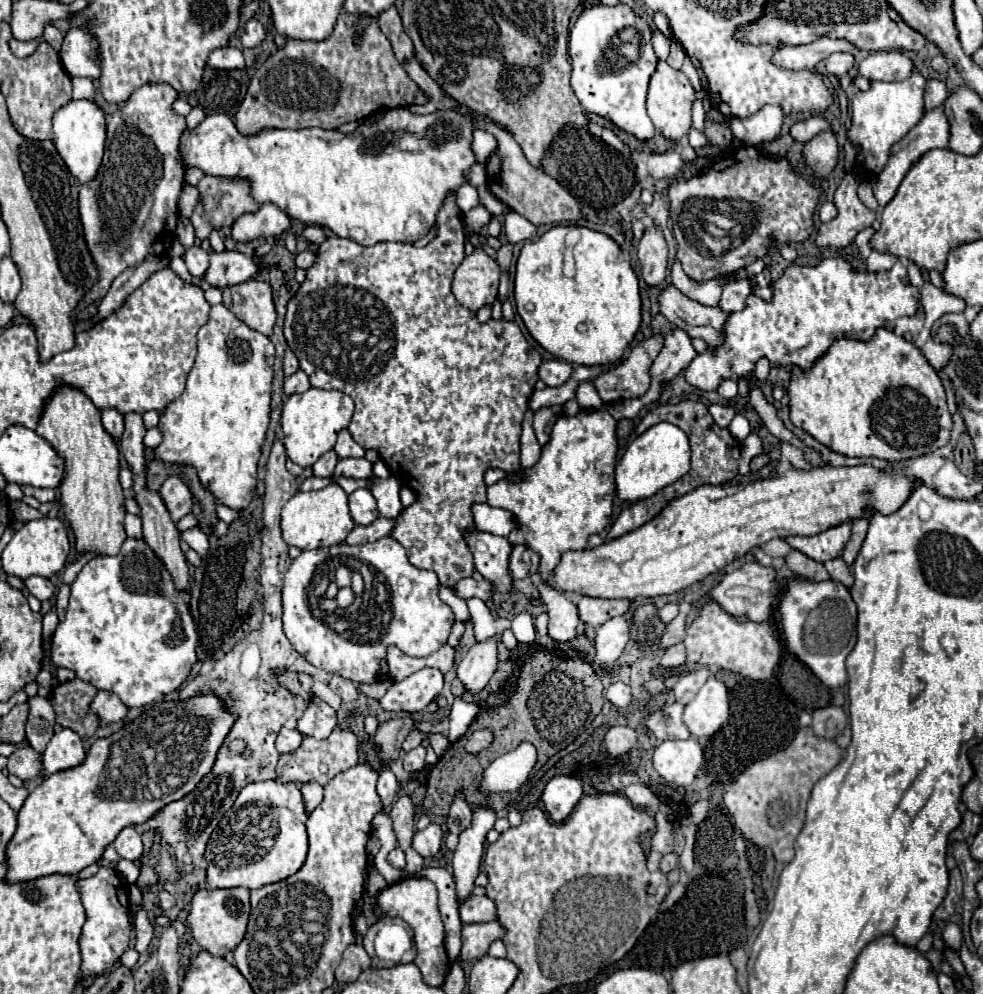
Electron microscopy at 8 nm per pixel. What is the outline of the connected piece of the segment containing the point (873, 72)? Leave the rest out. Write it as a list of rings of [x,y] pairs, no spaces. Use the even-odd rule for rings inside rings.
[[[900,51],[870,53],[858,65],[858,75],[874,81],[900,81],[912,73],[912,61]]]

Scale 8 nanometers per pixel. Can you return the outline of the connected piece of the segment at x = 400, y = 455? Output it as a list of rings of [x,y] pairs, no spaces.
[[[454,197],[448,199],[448,203],[444,203],[436,225],[438,225],[438,237],[422,249],[418,249],[410,243],[378,243],[372,247],[364,247],[350,239],[340,239],[340,237],[326,239],[318,249],[316,261],[312,263],[312,267],[308,267],[306,281],[300,285],[296,295],[288,301],[288,313],[286,313],[286,321],[284,321],[284,337],[288,341],[288,347],[296,353],[296,357],[300,361],[300,369],[310,377],[312,387],[338,389],[352,397],[356,409],[354,409],[354,417],[348,425],[348,431],[352,433],[354,441],[364,449],[376,449],[382,455],[382,461],[388,465],[392,477],[396,477],[400,485],[412,489],[418,495],[418,499],[398,515],[392,537],[402,547],[406,547],[408,559],[414,567],[434,571],[442,585],[452,587],[456,581],[460,581],[464,577],[472,577],[472,573],[474,573],[474,557],[464,539],[464,533],[468,529],[476,531],[472,507],[476,503],[486,503],[486,483],[484,483],[486,469],[492,469],[492,467],[504,469],[504,471],[520,469],[522,419],[528,411],[528,401],[530,401],[530,395],[534,393],[536,381],[538,381],[538,369],[542,365],[542,357],[526,341],[526,337],[522,335],[520,327],[514,321],[506,321],[502,317],[498,321],[490,319],[486,323],[480,323],[476,319],[476,313],[462,307],[450,291],[450,283],[453,281],[455,270],[460,265],[460,261],[464,259],[464,241],[466,241],[464,231],[462,231],[462,213],[458,211]]]

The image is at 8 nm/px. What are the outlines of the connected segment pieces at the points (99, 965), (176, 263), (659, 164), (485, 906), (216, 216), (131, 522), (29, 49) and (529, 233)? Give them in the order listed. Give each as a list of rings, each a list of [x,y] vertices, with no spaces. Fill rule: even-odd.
[[[100,867],[98,873],[90,879],[78,879],[80,897],[86,909],[86,923],[80,937],[80,951],[84,959],[82,977],[92,977],[96,973],[104,973],[110,969],[122,953],[128,949],[130,943],[130,899],[128,899],[128,885],[116,873],[114,867]]]
[[[172,257],[172,259],[170,259],[170,269],[172,269],[180,279],[184,279],[186,283],[198,283],[198,281],[200,281],[198,277],[188,275],[188,269],[186,269],[186,265],[184,265],[184,259],[182,259],[182,257]]]
[[[666,151],[666,153],[652,153],[648,157],[648,171],[654,179],[668,179],[674,177],[680,167],[682,167],[682,159],[678,151]]]
[[[470,895],[458,903],[462,923],[486,923],[494,919],[494,903],[488,897]]]
[[[204,175],[198,183],[200,189],[200,203],[196,205],[194,213],[192,213],[192,225],[196,229],[196,239],[204,241],[208,239],[210,231],[214,227],[222,229],[222,227],[232,227],[234,221],[238,217],[242,217],[244,213],[256,213],[260,209],[260,205],[256,203],[256,199],[252,197],[252,187],[248,179],[242,177],[214,177],[214,175]]]
[[[126,515],[124,519],[124,529],[126,529],[126,535],[132,535],[132,537],[140,537],[142,533],[142,523],[140,523],[140,517],[138,515]]]
[[[36,37],[36,39],[32,39],[32,41],[16,41],[16,39],[11,38],[10,49],[17,57],[25,58],[34,53],[36,47],[38,47],[42,41],[44,41],[42,37]]]
[[[506,213],[504,217],[504,237],[510,243],[518,243],[518,241],[526,241],[526,239],[534,239],[536,237],[536,225],[532,225],[528,219],[524,219],[518,213]]]

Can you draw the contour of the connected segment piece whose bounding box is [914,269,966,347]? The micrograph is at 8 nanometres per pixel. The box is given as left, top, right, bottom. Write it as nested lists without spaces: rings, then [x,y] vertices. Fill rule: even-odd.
[[[922,269],[922,275],[926,279],[922,291],[924,291],[924,313],[926,313],[926,321],[924,321],[924,329],[920,331],[918,339],[914,341],[916,347],[922,347],[928,339],[930,339],[930,327],[934,325],[934,321],[938,321],[942,315],[946,313],[958,313],[966,309],[966,303],[962,299],[956,299],[952,295],[944,295],[944,291],[940,291],[938,287],[934,287],[928,279],[926,269]]]

